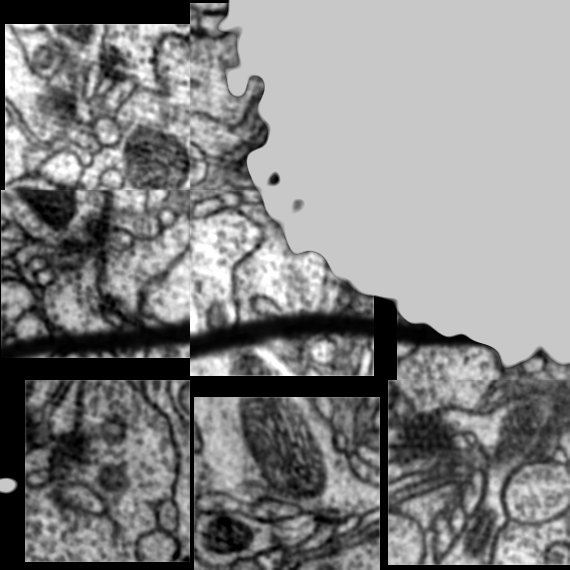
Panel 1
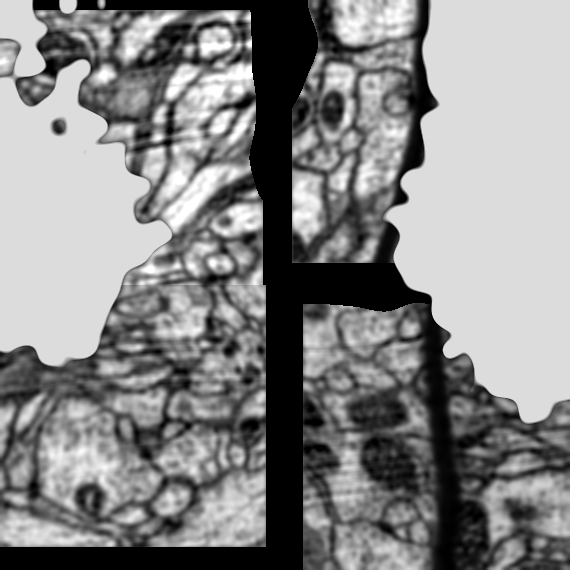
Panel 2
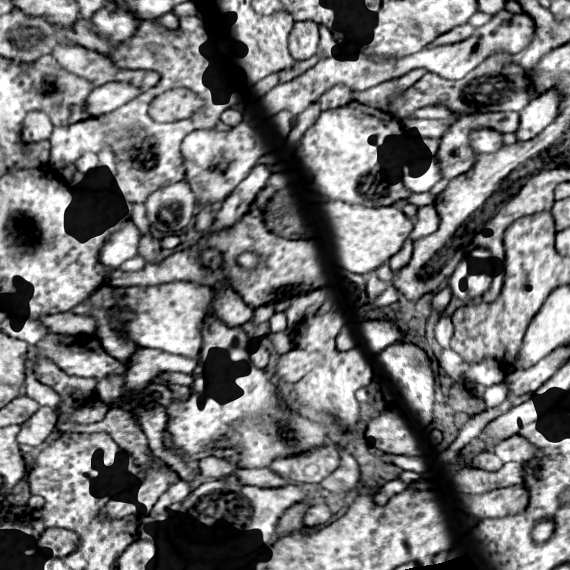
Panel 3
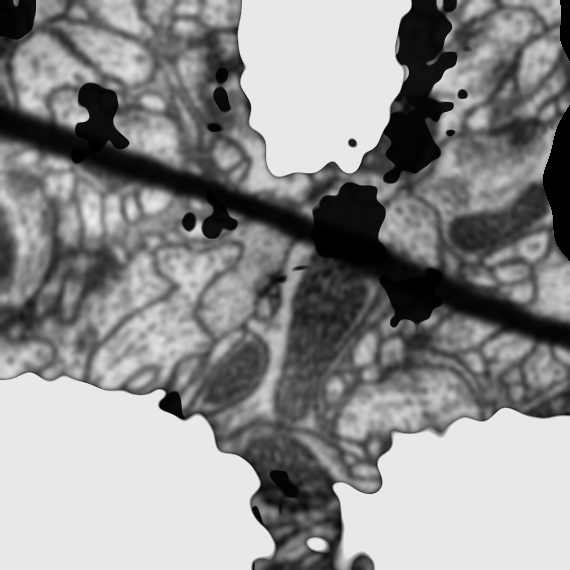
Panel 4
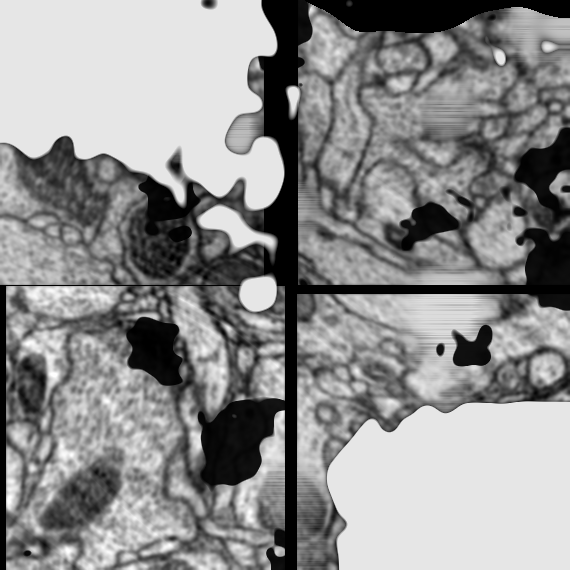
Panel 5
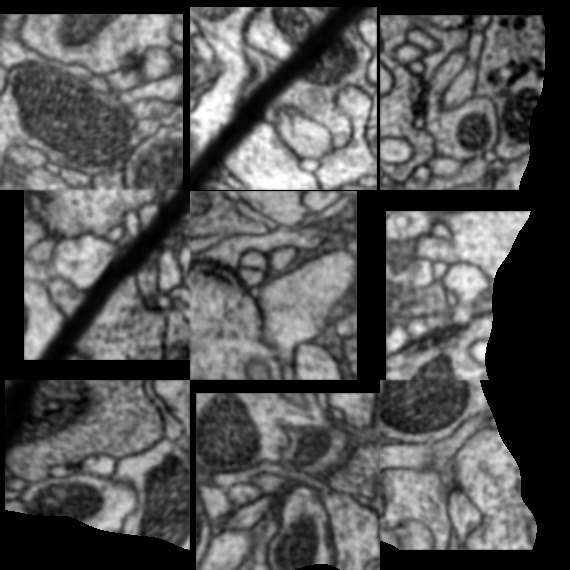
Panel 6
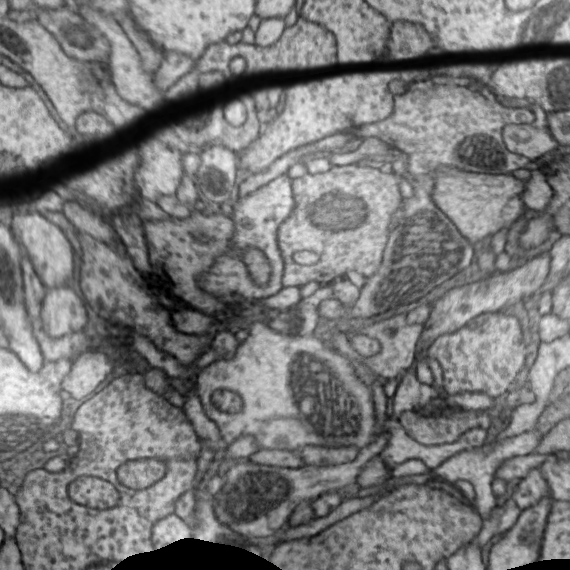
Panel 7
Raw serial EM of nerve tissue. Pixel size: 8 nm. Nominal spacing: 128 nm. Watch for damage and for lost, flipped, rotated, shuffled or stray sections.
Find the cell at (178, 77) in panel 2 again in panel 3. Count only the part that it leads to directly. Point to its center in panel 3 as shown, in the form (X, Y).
(444, 329)

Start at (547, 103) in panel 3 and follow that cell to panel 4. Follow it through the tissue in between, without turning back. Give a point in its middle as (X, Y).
(519, 293)

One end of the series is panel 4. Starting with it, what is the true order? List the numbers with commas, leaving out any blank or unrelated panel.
4, 1, 7, 3, 2, 5, 6

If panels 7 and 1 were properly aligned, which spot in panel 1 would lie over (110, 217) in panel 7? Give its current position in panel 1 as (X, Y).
(85, 265)

